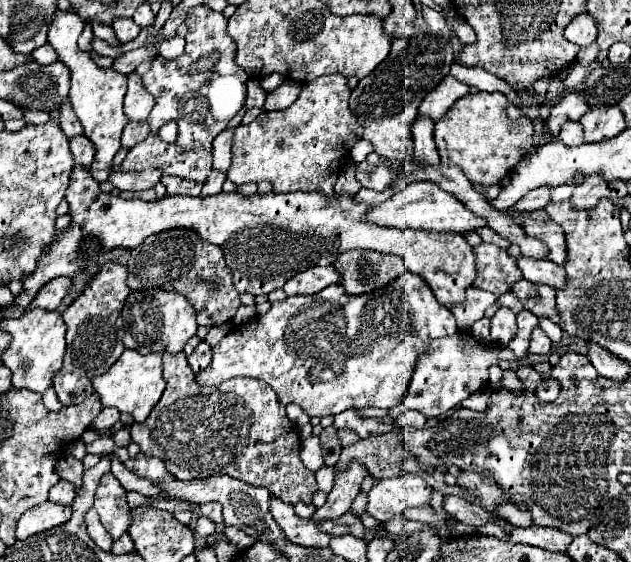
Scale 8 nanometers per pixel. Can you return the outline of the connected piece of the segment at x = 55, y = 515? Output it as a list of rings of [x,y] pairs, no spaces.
[[[42,503],[40,507],[28,509],[16,527],[16,539],[28,539],[30,535],[42,533],[50,527],[62,525],[72,517],[72,507],[70,505],[60,505],[60,503]]]

